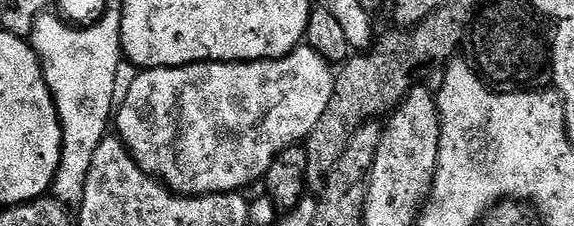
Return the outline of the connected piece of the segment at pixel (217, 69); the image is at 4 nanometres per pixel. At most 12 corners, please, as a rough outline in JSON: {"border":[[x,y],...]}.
{"border":[[146,69],[115,129],[174,192],[268,178],[331,103],[335,69]]}

